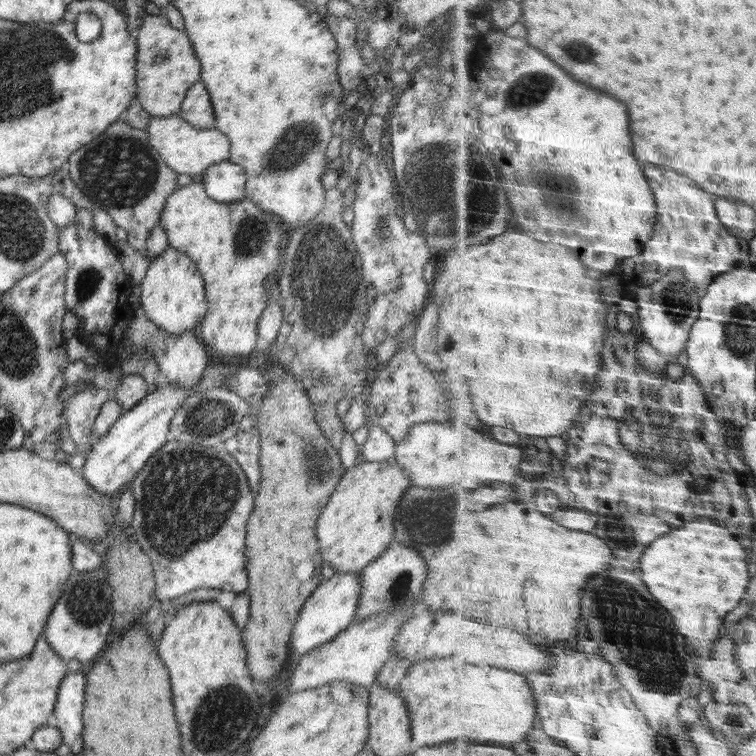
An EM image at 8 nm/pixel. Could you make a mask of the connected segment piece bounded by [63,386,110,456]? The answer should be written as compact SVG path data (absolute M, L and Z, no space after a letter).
M93 386L84 388L65 402L63 422L68 425L68 434L83 456L98 440L92 435L92 428L100 408L109 399L110 393L106 389Z

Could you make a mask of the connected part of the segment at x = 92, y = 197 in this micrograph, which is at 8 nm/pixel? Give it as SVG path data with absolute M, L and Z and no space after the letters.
M116 121L92 142L72 153L65 167L93 208L107 213L117 228L126 231L129 245L152 260L146 250L146 241L150 231L160 222L166 197L178 187L176 181L179 174L143 139L146 134L144 129Z

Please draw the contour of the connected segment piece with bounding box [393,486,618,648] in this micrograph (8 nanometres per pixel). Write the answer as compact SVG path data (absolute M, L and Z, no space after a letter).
M410 486L397 502L394 541L417 550L429 568L420 600L423 606L430 610L468 614L479 621L492 618L490 624L520 630L546 648L564 644L568 638L578 638L584 586L596 572L607 573L612 562L618 560L618 557L614 558L613 548L594 532L562 526L530 502L512 500L484 511L460 510L454 508L455 500L450 492L452 490Z

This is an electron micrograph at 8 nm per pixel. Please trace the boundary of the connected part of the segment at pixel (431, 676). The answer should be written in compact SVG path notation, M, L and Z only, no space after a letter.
M455 657L424 659L410 665L397 690L410 717L411 748L448 740L522 742L538 722L538 701L525 673L476 666Z

